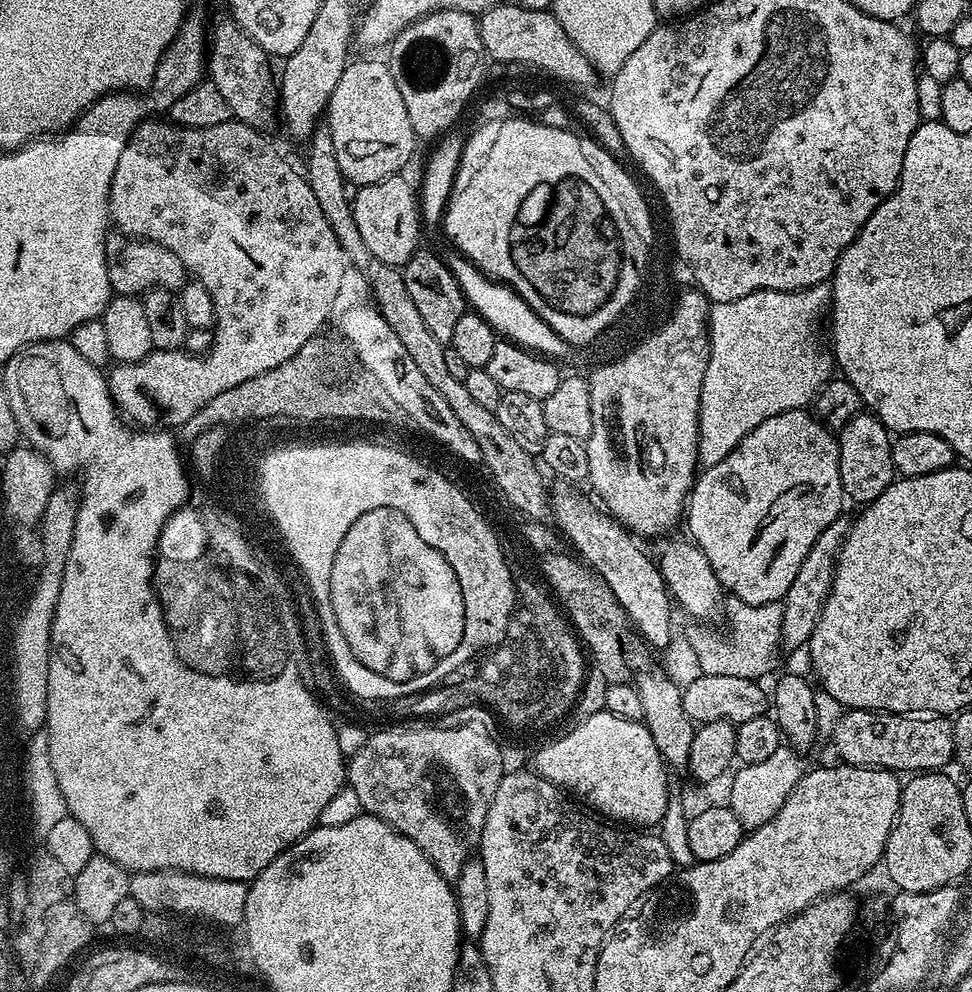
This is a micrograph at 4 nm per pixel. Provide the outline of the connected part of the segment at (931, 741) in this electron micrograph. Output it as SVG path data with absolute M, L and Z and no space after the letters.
M853 708L851 710L845 711L843 713L845 716L841 718L840 721L837 722L836 725L832 728L832 744L836 747L836 752L841 761L846 764L853 764L855 768L887 768L889 772L895 772L897 774L905 774L904 772L908 772L907 774L919 774L921 772L935 772L937 770L944 770L947 769L947 764L950 765L953 763L954 760L954 734L952 733L952 720L949 719L947 715L944 714L905 714L902 712L871 712L869 708Z

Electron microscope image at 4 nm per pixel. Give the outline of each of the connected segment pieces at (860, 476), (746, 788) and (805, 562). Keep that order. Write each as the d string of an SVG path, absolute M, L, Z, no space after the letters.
M861 410L844 428L839 429L838 470L842 478L842 490L849 501L870 502L882 494L897 479L898 473L892 461L893 437L888 427L873 413Z
M782 746L774 750L774 754L766 758L766 762L745 764L731 773L732 789L728 792L726 804L734 810L734 814L738 814L738 820L745 830L766 826L766 822L770 822L770 818L774 818L774 814L782 810L782 802L790 798L790 790L794 790L794 786L806 771L804 759L795 748Z
M841 514L837 520L830 522L830 526L826 526L826 530L822 530L822 534L818 534L818 542L810 546L810 554L802 558L802 566L798 574L794 574L794 582L790 582L790 590L786 590L782 601L784 613L780 643L785 653L796 652L799 648L801 651L814 634L814 626L818 626L818 618L836 577L836 562L840 559L840 548L844 545L844 537L848 535L849 527L849 517Z

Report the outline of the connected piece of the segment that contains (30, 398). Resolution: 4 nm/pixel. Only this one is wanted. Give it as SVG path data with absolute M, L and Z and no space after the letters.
M67 339L40 340L37 344L28 344L25 348L18 349L8 360L8 363L3 365L2 372L4 372L2 373L2 379L5 382L6 394L9 396L10 410L13 411L23 439L36 451L42 453L52 463L57 473L80 472L81 478L84 479L84 488L82 487L80 492L78 518L74 522L74 542L70 542L70 558L66 558L66 570L62 574L62 590L58 594L58 606L54 610L54 618L52 619L52 649L48 659L50 670L48 671L46 731L50 742L50 762L54 765L54 775L58 778L58 787L62 790L62 798L66 798L68 814L86 828L95 851L99 855L110 858L110 862L118 862L118 866L122 866L125 872L129 874L171 870L173 872L189 872L195 876L205 876L211 880L251 882L255 880L257 874L262 870L266 870L266 866L270 866L270 862L274 862L274 858L278 858L281 852L287 850L289 846L302 839L307 832L312 831L321 823L320 815L327 810L328 803L339 794L340 787L343 789L346 784L346 757L344 757L338 746L337 725L333 722L331 724L328 721L327 714L316 705L317 697L314 695L313 689L306 683L306 680L296 680L296 660L300 660L300 644L304 641L304 635L301 633L296 636L296 626L301 623L301 617L298 615L293 593L290 588L288 592L288 584L284 576L276 580L276 576L272 576L272 568L264 568L264 564L256 564L256 560L252 560L252 552L248 552L248 544L244 544L244 540L240 540L240 536L220 536L220 552L224 552L224 568L228 568L228 580L224 580L224 576L218 575L216 580L219 580L220 584L212 584L212 592L204 592L204 600L192 600L192 608L164 608L164 612L216 612L216 608L232 608L232 612L236 612L236 616L192 616L192 620L159 620L160 604L156 604L156 600L152 600L152 584L148 584L152 540L156 540L156 528L160 528L160 521L170 519L178 510L180 500L184 500L184 482L189 478L189 475L184 472L185 461L181 457L177 441L175 439L172 441L171 435L173 433L168 430L141 430L139 427L125 422L112 400L105 373L99 368L90 366L90 362L86 362L86 358L82 358L82 354L78 354L78 350L74 350L74 346Z

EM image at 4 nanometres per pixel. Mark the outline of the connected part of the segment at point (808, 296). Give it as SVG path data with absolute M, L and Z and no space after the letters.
M827 283L797 292L758 290L734 302L712 304L710 358L700 395L701 465L717 464L756 426L784 411L807 409L834 376L831 351L820 349L816 327L832 303Z

